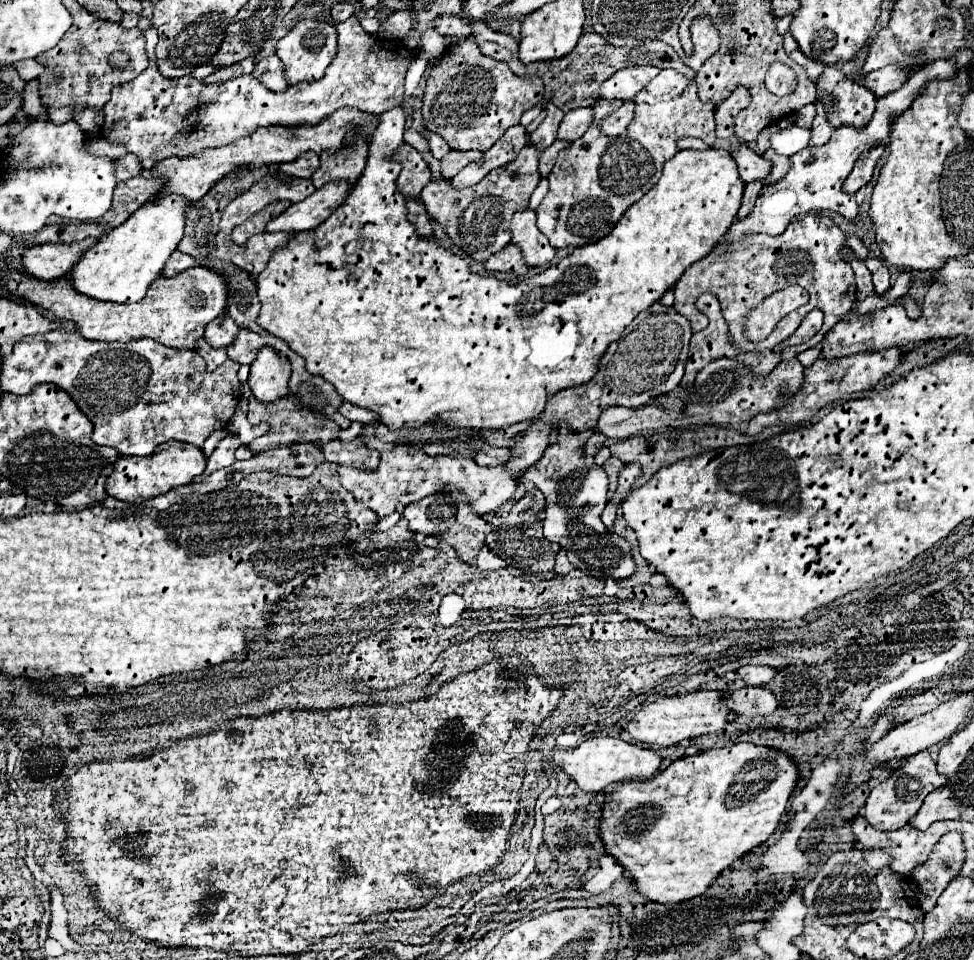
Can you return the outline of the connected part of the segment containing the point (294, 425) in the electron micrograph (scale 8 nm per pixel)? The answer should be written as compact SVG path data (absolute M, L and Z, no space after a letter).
M251 398L249 400L249 412L247 418L251 424L259 424L259 422L267 422L271 426L271 432L253 440L249 444L249 448L259 454L271 448L281 448L281 446L291 446L297 440L299 442L309 442L309 444L317 444L317 446L325 446L331 440L337 440L339 434L339 426L325 416L311 416L309 410L301 410L299 404L295 404L293 398L285 398L285 400L277 400L275 404L261 404L259 400Z

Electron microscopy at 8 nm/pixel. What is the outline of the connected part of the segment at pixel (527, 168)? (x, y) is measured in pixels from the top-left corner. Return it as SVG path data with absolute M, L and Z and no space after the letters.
M525 146L509 166L491 170L477 186L459 190L453 188L451 182L445 178L432 180L425 190L421 190L421 200L429 216L435 218L445 228L445 232L449 234L449 238L459 250L469 254L473 260L485 262L511 242L509 224L513 212L517 208L525 208L527 204L531 210L537 210L537 204L543 200L549 184L545 178L541 180L541 174L537 172L537 164L539 164L539 152L533 146Z

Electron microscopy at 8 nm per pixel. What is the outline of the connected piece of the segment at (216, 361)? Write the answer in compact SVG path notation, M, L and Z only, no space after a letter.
M203 338L201 340L197 340L197 352L205 358L205 368L207 368L207 372L211 372L211 370L215 370L217 366L221 366L225 360L227 360L227 352L225 352L225 348L221 350L221 348L213 348L213 346L209 346Z

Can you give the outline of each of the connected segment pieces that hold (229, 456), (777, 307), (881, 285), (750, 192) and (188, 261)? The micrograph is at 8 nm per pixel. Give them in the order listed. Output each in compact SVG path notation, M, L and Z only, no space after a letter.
M227 436L219 442L219 446L215 448L215 452L211 454L211 458L207 458L207 468L200 476L193 479L195 483L202 482L209 474L213 474L215 470L227 468L235 462L235 450L241 446L241 440L237 436Z
M793 284L781 292L775 292L773 296L765 298L757 308L753 308L753 312L749 312L747 322L767 322L767 324L775 326L779 320L807 304L808 301L808 292L801 286Z
M869 252L869 256L865 258L865 266L871 270L873 274L873 286L877 294L885 294L889 290L889 268L881 258L875 258L873 252Z
M755 180L755 182L747 182L745 184L743 204L741 204L739 212L737 212L737 220L743 220L745 216L749 216L749 212L753 210L753 204L755 204L759 192L761 192L761 188L763 188L763 180Z
M175 250L173 254L171 254L171 258L169 258L169 262L165 264L165 268L163 268L163 276L177 276L179 272L183 272L183 270L187 270L187 268L191 268L191 266L195 266L195 262L193 262L193 258L191 256L185 256L183 252L179 252L179 250Z

